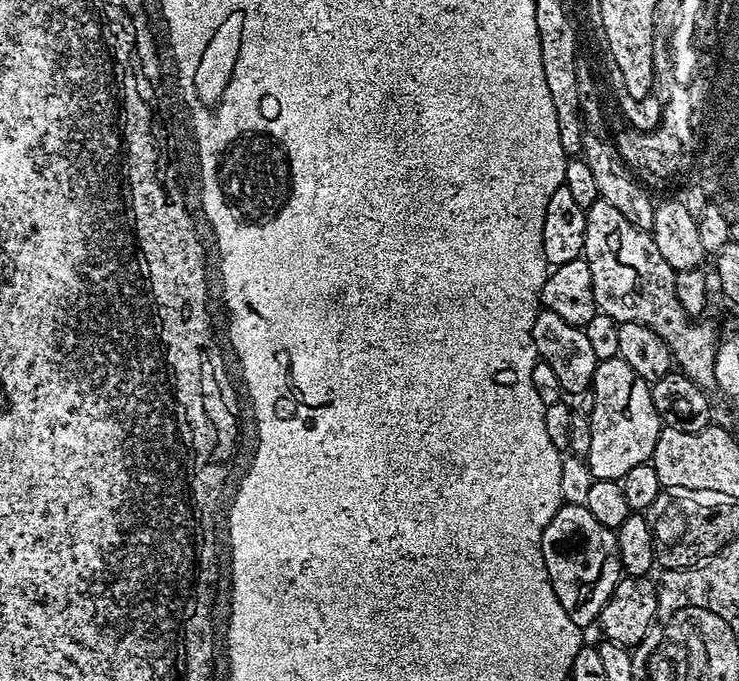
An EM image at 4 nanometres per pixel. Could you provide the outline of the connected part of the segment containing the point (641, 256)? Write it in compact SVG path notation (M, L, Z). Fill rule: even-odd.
M598 199L594 202L594 206L590 206L586 209L588 217L586 218L586 238L584 239L584 250L582 253L582 259L587 262L590 266L590 282L592 283L592 289L594 290L594 302L596 303L597 309L599 311L606 313L610 318L614 318L617 324L625 324L626 322L638 322L642 326L650 326L650 330L654 330L654 334L658 334L658 338L662 338L662 342L666 342L666 346L669 350L672 351L673 361L678 365L679 371L683 372L684 375L689 376L692 381L697 384L700 388L705 390L712 390L716 388L716 375L714 374L714 362L716 361L716 345L718 343L718 335L716 336L716 328L712 324L700 324L704 322L697 322L693 317L690 317L686 314L686 310L682 306L682 302L678 302L678 294L676 293L676 274L677 269L672 268L670 266L670 262L666 262L666 258L662 258L662 254L658 254L658 246L654 242L654 238L652 237L651 232L644 232L638 226L630 226L630 222L626 222L626 218L622 218L622 213L619 210L614 210L614 206L610 206L610 202L606 202L605 200Z

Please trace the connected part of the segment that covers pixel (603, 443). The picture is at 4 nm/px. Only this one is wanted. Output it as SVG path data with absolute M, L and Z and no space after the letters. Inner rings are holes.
M606 358L597 363L592 379L594 410L588 417L590 450L586 457L593 480L621 480L634 466L651 461L662 427L658 410L654 410L649 381L634 374L621 358Z

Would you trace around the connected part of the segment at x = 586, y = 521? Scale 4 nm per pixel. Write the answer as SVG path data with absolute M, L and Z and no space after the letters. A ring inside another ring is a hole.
M561 503L546 530L542 530L540 549L550 586L558 602L562 602L562 610L566 610L570 622L582 630L588 630L591 624L593 627L614 586L622 579L615 531L602 526L583 504Z

